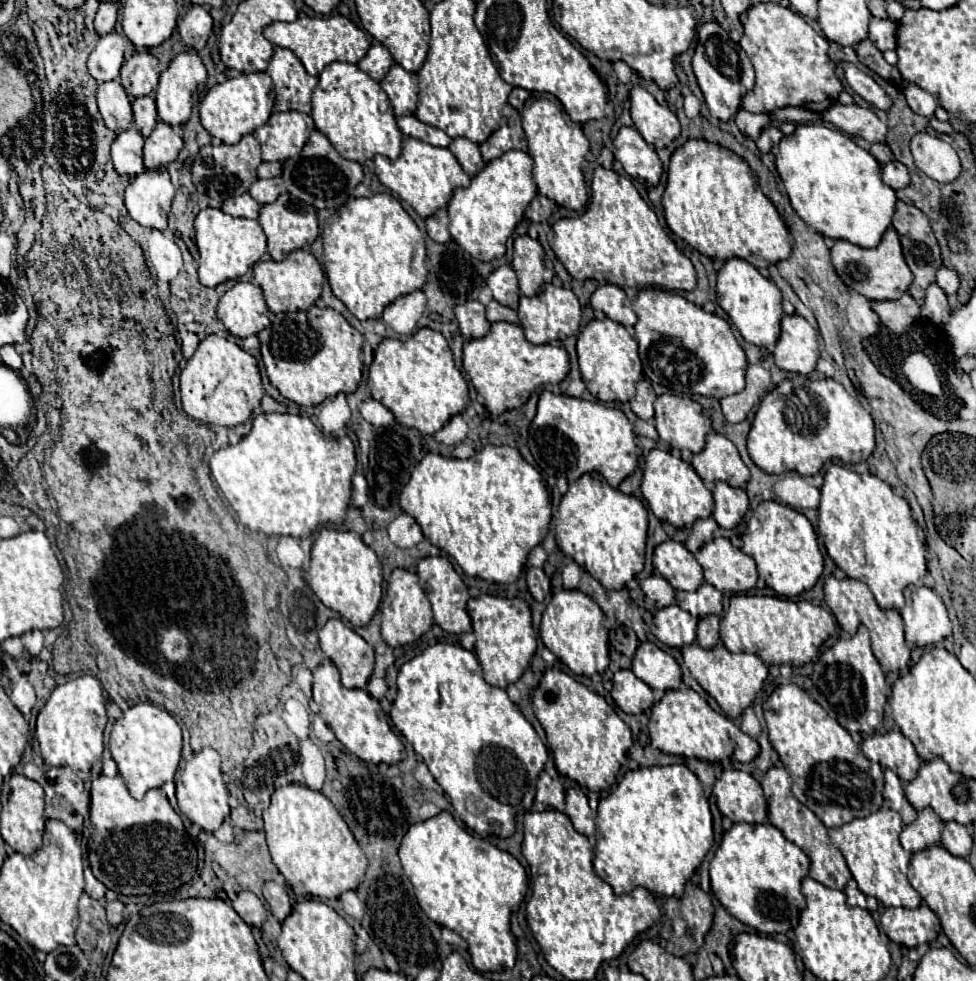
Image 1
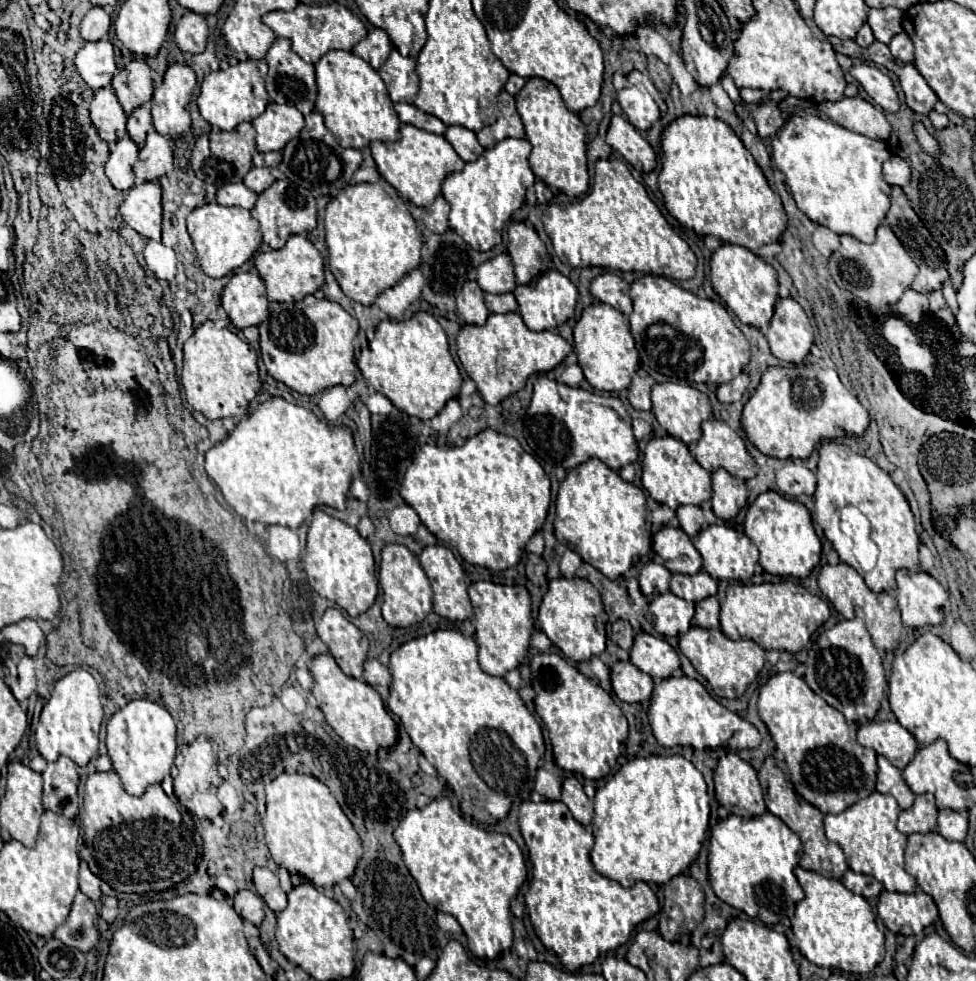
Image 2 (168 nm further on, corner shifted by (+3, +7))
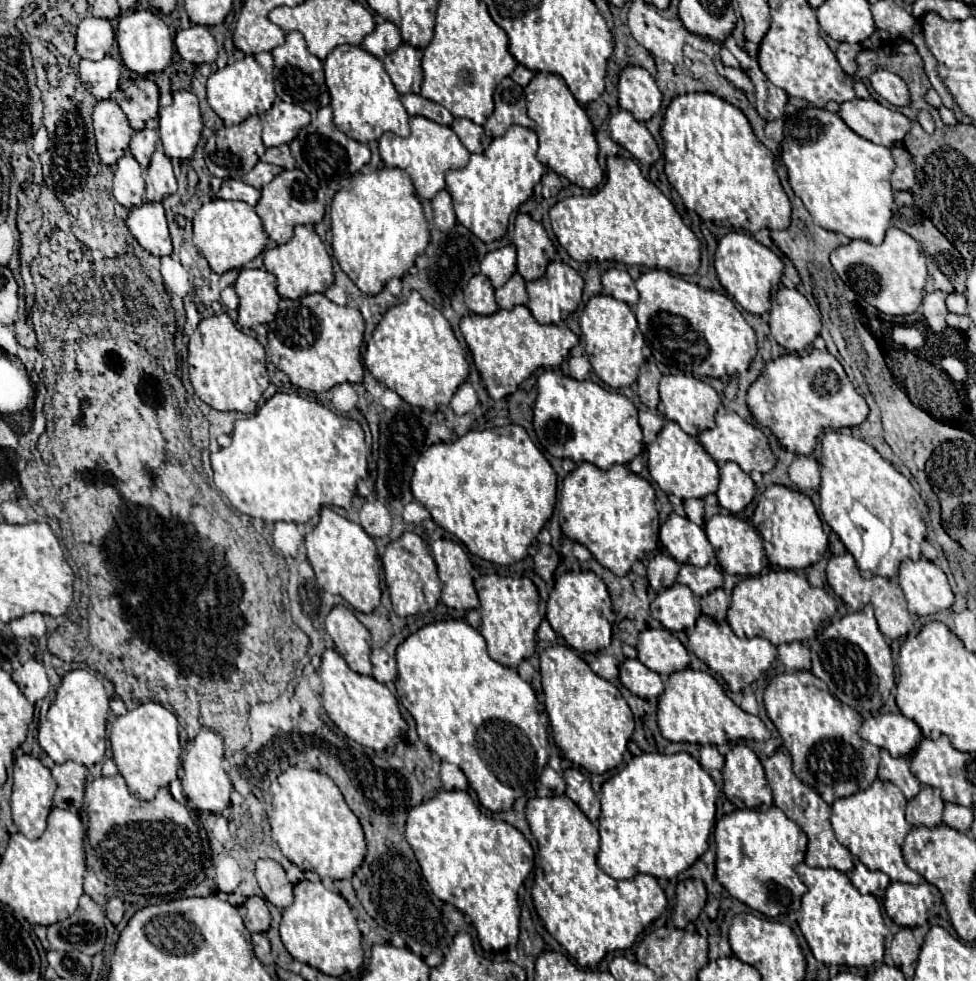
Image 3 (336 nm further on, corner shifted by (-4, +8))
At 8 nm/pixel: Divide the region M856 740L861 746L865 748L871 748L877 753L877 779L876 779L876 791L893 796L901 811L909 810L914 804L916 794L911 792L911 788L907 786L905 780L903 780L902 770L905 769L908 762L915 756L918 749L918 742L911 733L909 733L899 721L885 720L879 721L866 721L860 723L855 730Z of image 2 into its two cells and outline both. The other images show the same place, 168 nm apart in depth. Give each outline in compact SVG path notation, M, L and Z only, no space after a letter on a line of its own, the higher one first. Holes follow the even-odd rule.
M896 720L866 721L860 723L854 733L859 745L887 758L899 771L905 769L918 749L913 735Z
M880 755L877 756L877 764L876 791L893 796L901 811L909 810L914 804L916 794L911 792L911 788L903 780L902 771L899 771L898 767L893 766L887 758Z

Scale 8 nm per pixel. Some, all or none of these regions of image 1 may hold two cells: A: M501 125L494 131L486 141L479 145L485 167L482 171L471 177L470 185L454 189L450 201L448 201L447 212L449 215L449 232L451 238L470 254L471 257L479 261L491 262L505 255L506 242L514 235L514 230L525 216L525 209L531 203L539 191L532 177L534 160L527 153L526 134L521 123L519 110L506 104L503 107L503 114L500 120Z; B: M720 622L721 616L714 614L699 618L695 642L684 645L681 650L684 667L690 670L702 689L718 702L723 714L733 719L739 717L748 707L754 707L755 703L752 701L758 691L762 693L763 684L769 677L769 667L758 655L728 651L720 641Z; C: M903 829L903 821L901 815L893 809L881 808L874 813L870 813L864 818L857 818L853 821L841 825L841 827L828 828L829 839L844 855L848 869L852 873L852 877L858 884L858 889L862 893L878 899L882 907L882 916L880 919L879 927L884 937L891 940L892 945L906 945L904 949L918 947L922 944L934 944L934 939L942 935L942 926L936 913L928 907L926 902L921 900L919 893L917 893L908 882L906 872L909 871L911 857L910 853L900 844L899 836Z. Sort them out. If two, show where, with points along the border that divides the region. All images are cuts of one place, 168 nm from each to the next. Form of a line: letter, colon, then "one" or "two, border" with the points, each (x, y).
A: two, border (526, 152), (517, 148), (511, 148), (485, 163)
B: two, border (719, 640), (710, 648), (703, 648), (697, 642), (694, 642)
C: two, border (922, 901), (913, 908), (906, 906), (885, 906), (882, 908)

